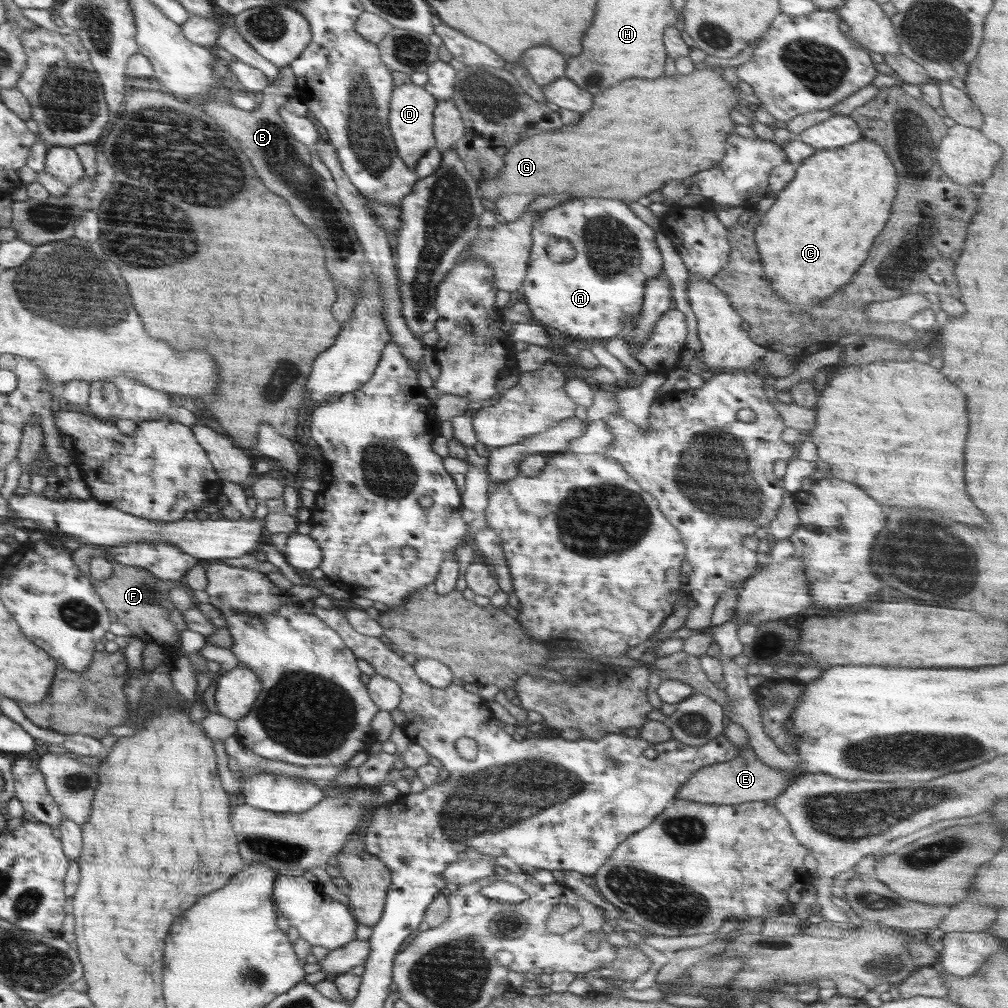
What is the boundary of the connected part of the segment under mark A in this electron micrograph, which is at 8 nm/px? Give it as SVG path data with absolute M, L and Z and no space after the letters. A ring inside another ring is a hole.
M580 198L572 202L564 202L556 206L540 218L532 228L532 248L527 262L526 276L519 290L522 290L524 304L528 306L532 318L536 320L526 323L505 321L501 326L507 340L530 343L538 347L546 347L548 334L545 330L560 330L568 336L582 340L605 342L619 337L627 331L626 325L636 320L642 310L644 292L648 280L662 274L662 255L656 244L656 232L637 217L627 204L620 200L604 200L604 198ZM550 238L566 238L576 250L576 256L569 262L557 263L546 253Z

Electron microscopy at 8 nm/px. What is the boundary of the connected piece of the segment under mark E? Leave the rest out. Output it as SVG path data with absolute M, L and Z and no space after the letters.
M746 748L737 757L723 763L697 770L688 782L680 786L676 799L696 801L700 804L738 805L744 802L765 801L774 799L786 790L792 778L798 778L806 766L800 758L796 758L798 768L780 769L762 763L752 748Z

